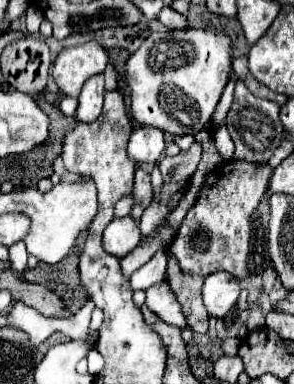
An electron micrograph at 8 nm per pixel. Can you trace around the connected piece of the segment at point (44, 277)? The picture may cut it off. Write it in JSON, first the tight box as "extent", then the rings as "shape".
{"extent":[31,233,89,313],"shape":[[[87,233],[79,235],[77,245],[57,265],[49,265],[49,263],[39,261],[37,267],[31,269],[31,275],[35,273],[35,283],[49,287],[53,291],[55,299],[65,303],[71,313],[77,313],[89,299],[85,293],[85,287],[81,287],[79,267],[77,267],[79,253],[81,253],[85,241],[87,241]]]}

